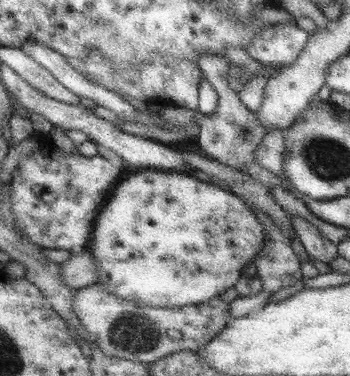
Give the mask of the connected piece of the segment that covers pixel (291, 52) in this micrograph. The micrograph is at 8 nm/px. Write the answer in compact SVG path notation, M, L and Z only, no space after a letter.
M291 23L269 25L248 47L250 56L262 65L291 65L308 44L309 33Z

